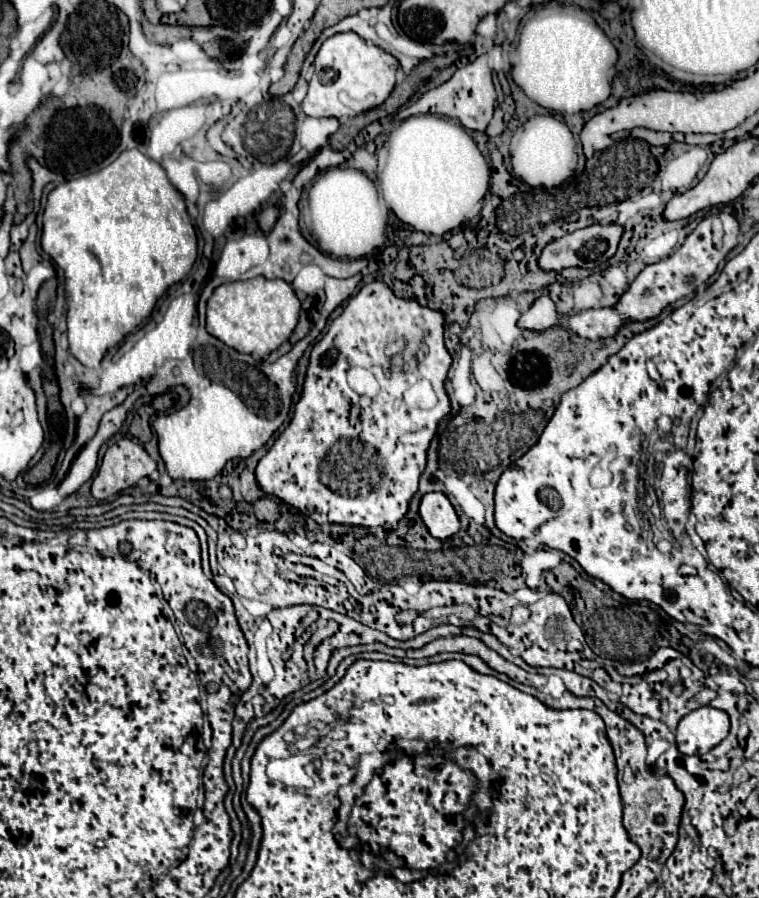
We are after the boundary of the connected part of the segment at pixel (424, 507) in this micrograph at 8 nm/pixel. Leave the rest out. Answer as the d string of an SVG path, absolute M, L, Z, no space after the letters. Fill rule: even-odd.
M431 492L421 498L419 516L429 534L439 540L447 540L459 530L459 518L447 496L441 492Z

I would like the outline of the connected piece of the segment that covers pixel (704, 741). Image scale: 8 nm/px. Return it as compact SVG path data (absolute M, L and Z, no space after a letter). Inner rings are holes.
M701 706L681 718L675 744L681 754L705 754L729 732L729 716L723 710Z

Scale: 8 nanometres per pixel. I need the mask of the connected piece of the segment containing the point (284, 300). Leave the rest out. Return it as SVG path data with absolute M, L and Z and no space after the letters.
M257 276L245 282L227 282L215 288L207 302L207 332L237 352L267 358L285 340L289 340L297 326L299 310L299 298L285 280L267 280Z

